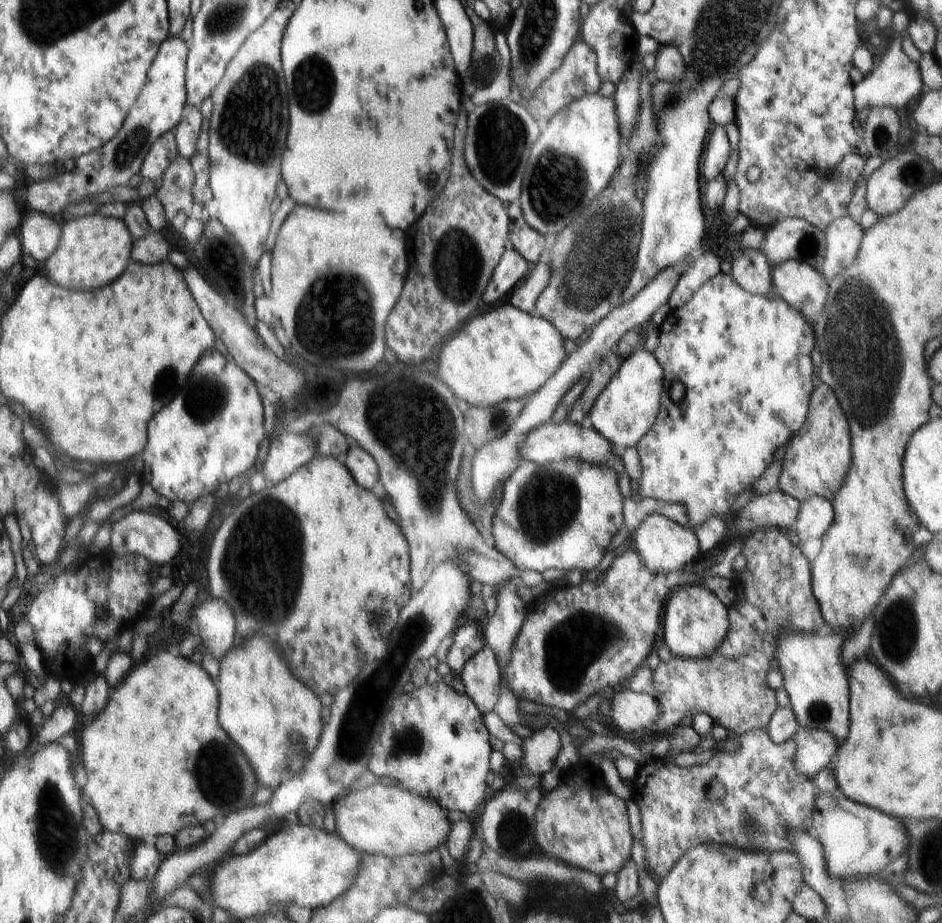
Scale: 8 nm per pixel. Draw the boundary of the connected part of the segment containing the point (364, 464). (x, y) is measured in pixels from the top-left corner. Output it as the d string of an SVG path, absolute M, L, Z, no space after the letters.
M351 443L342 460L346 460L348 470L354 474L354 480L362 488L372 490L374 484L379 481L379 468L376 461L360 445Z

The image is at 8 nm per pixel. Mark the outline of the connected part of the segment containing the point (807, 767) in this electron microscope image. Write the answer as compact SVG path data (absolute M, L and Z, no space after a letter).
M801 727L795 740L795 765L797 771L813 780L825 766L830 764L832 756L837 754L837 738L822 728Z

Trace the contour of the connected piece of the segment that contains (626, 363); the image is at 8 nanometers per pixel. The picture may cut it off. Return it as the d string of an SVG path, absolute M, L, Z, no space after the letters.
M643 345L616 365L610 382L596 399L589 412L594 430L598 431L612 446L625 450L636 446L638 441L652 428L660 412L662 380L664 371L661 363Z

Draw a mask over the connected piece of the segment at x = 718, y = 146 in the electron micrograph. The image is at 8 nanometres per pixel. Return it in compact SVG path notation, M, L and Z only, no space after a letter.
M717 125L710 134L710 140L708 140L706 152L704 152L704 170L702 170L702 174L704 174L704 180L707 183L721 175L729 155L730 145L726 129Z

